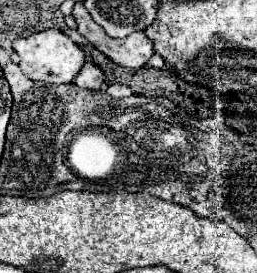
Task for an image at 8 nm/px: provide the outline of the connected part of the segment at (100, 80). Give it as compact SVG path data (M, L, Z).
M88 60L82 68L82 72L76 76L74 84L78 88L90 88L90 90L100 90L100 86L104 84L104 70L100 66L96 66L92 60Z

